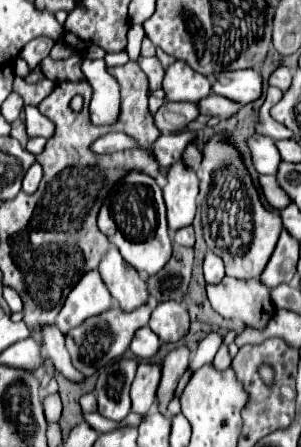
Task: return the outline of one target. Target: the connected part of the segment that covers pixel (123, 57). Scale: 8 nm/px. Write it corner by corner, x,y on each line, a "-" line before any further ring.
123,50
123,52
115,53
107,52
104,60
107,66
123,66
123,64
127,64
127,62
129,62
129,56
127,56
127,52
125,52
125,50

